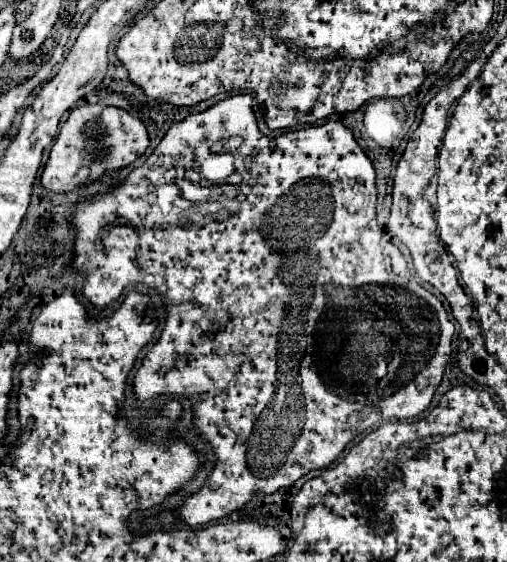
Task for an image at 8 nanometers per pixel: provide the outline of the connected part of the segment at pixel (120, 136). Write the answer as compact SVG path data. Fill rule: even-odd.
M83 104L71 110L69 118L59 130L57 142L53 144L47 164L43 168L39 184L57 194L69 194L81 186L97 182L105 172L121 170L141 158L149 148L149 136L141 120L133 118L129 112L105 106L105 104ZM99 118L99 130L87 132L87 122Z

